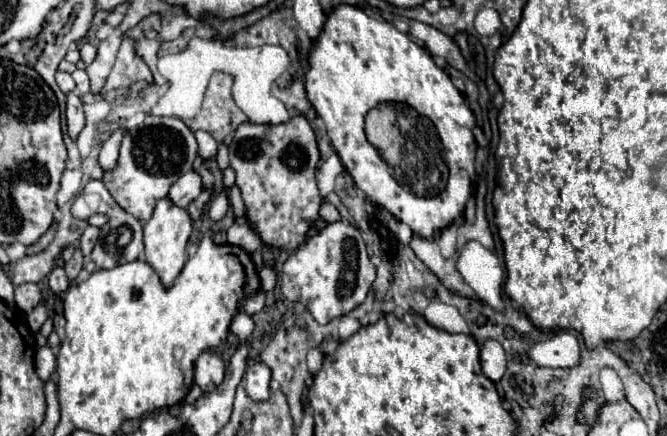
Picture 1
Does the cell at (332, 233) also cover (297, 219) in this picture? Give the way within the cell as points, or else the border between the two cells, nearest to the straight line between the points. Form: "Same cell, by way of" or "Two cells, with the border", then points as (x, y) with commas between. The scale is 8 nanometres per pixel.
Two cells, with the border (289, 252), (295, 251), (299, 246), (301, 246), (301, 244), (305, 242), (306, 237), (310, 233)

